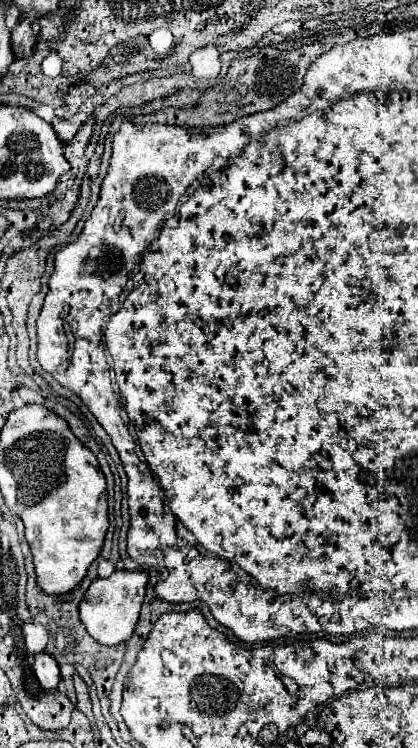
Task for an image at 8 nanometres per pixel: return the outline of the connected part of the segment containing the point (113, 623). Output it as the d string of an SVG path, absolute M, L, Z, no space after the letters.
M116 570L108 578L96 578L90 584L84 600L80 602L80 618L88 634L104 646L116 646L120 642L126 642L132 636L134 626L138 622L146 584L148 574L142 570Z

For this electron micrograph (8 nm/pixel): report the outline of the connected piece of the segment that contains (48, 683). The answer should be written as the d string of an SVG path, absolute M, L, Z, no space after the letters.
M46 652L36 654L32 668L34 668L34 674L44 690L54 690L58 686L60 670L58 670L58 662L54 660L54 656L50 656Z

